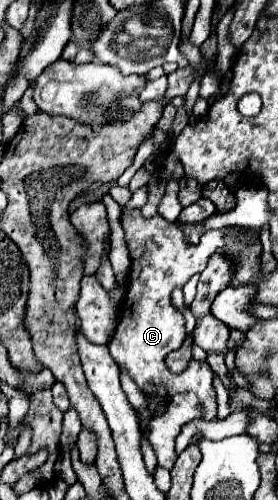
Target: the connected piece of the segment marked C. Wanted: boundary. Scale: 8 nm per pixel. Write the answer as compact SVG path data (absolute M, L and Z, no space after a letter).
M128 209L122 211L120 215L120 225L124 229L124 239L130 251L130 275L128 275L128 297L126 305L130 311L130 321L118 325L112 341L108 343L110 355L114 357L116 363L120 363L138 389L144 395L176 395L184 391L196 393L200 399L202 407L202 419L204 421L216 421L218 419L218 407L216 407L216 391L212 387L212 371L206 363L192 361L188 369L180 375L174 375L166 369L164 357L178 349L182 341L186 339L186 319L180 309L172 305L172 291L176 287L186 285L186 281L194 275L204 271L208 257L216 249L226 249L230 243L230 235L238 237L238 243L244 247L254 247L262 245L260 243L260 233L252 229L242 229L242 227L224 227L216 231L208 231L202 235L198 245L184 245L182 231L174 225L168 223L162 217L152 217L146 219L140 215L140 209Z

